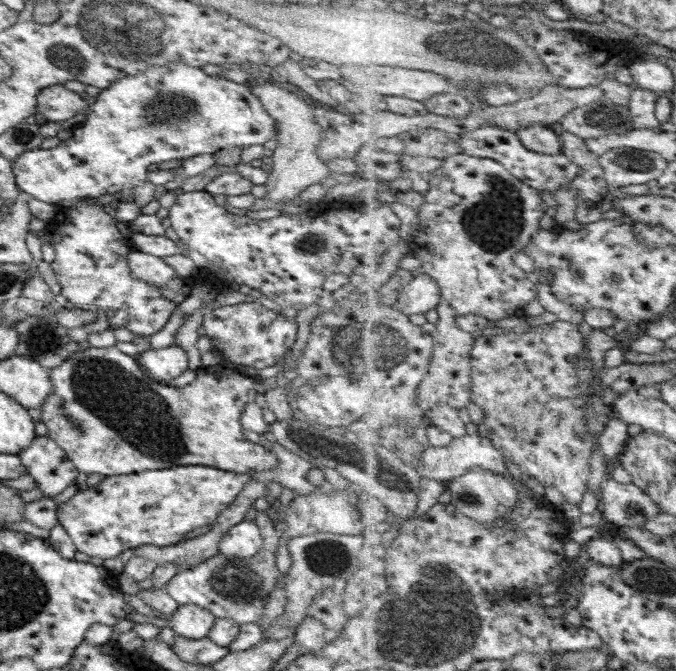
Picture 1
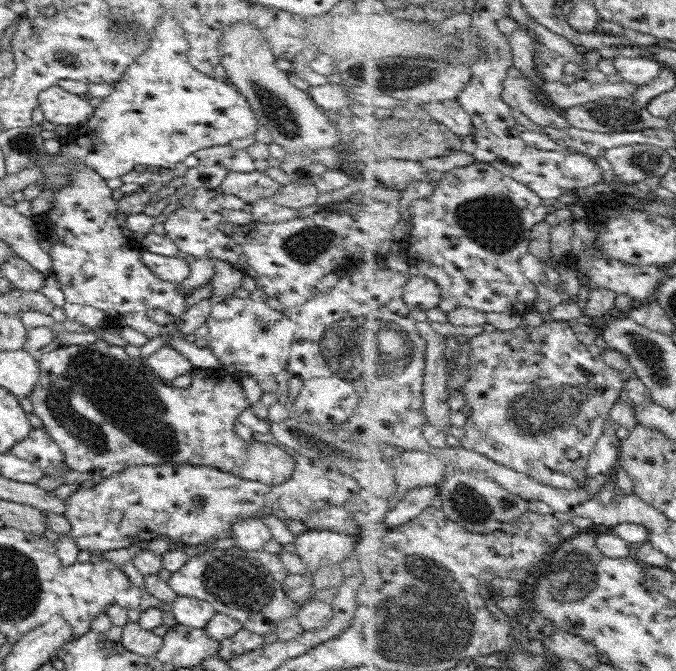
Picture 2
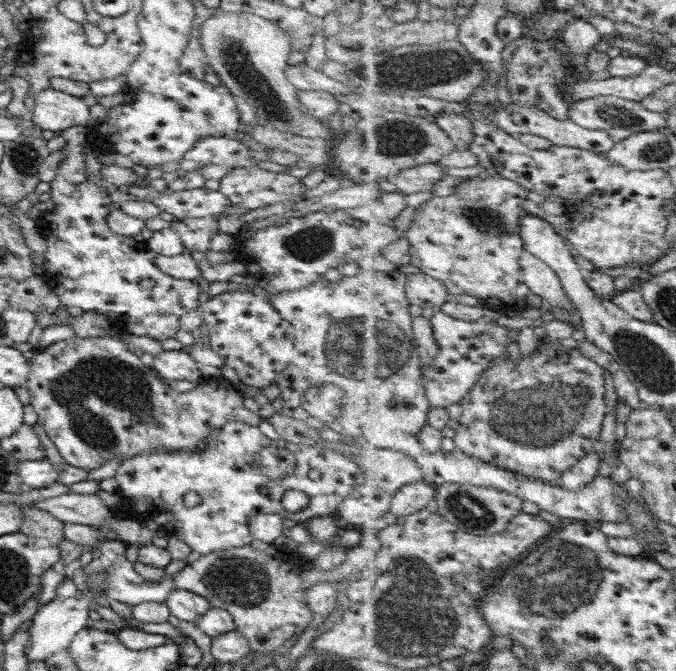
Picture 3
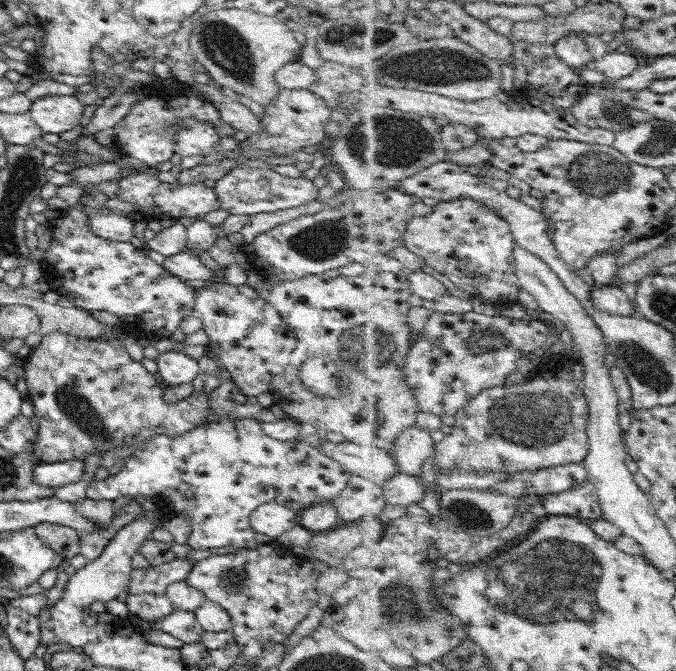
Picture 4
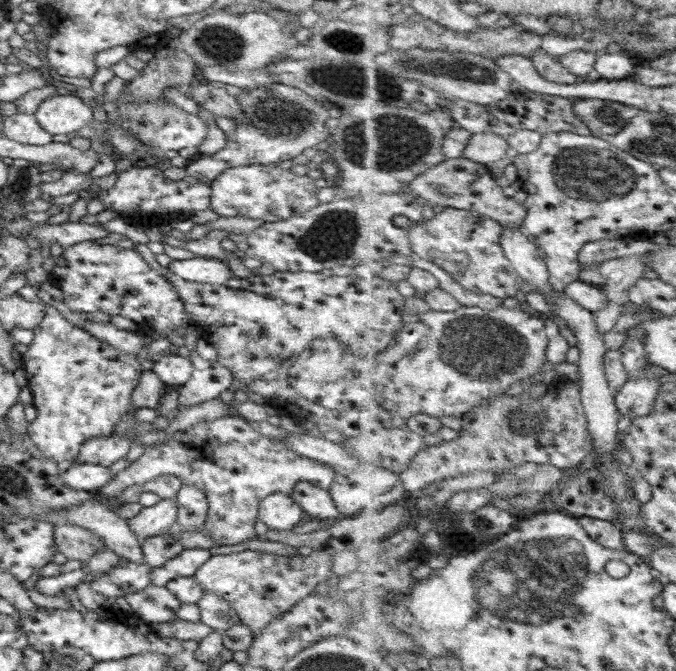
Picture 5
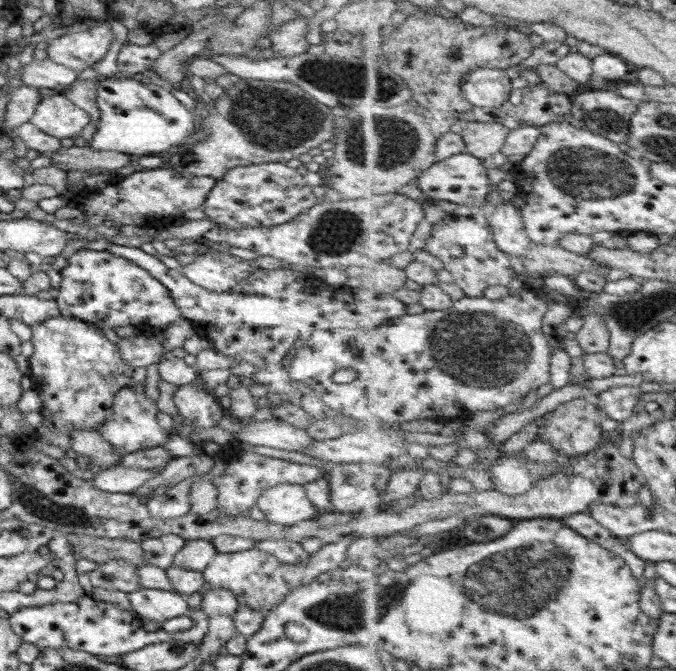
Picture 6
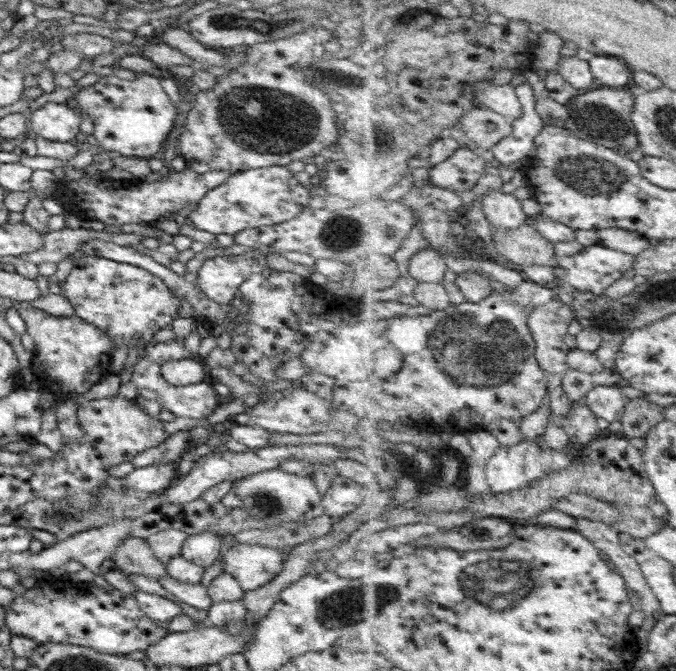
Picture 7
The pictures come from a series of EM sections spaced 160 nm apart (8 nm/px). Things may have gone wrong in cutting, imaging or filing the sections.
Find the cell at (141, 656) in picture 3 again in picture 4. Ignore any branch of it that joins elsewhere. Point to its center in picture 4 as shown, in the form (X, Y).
(160, 668)

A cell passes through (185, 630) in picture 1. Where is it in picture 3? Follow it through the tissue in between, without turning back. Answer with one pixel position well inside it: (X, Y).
(188, 607)

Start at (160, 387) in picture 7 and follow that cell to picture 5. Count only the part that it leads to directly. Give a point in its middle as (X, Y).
(235, 468)

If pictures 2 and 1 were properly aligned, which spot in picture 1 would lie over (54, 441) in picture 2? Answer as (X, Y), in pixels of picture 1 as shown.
(54, 441)

